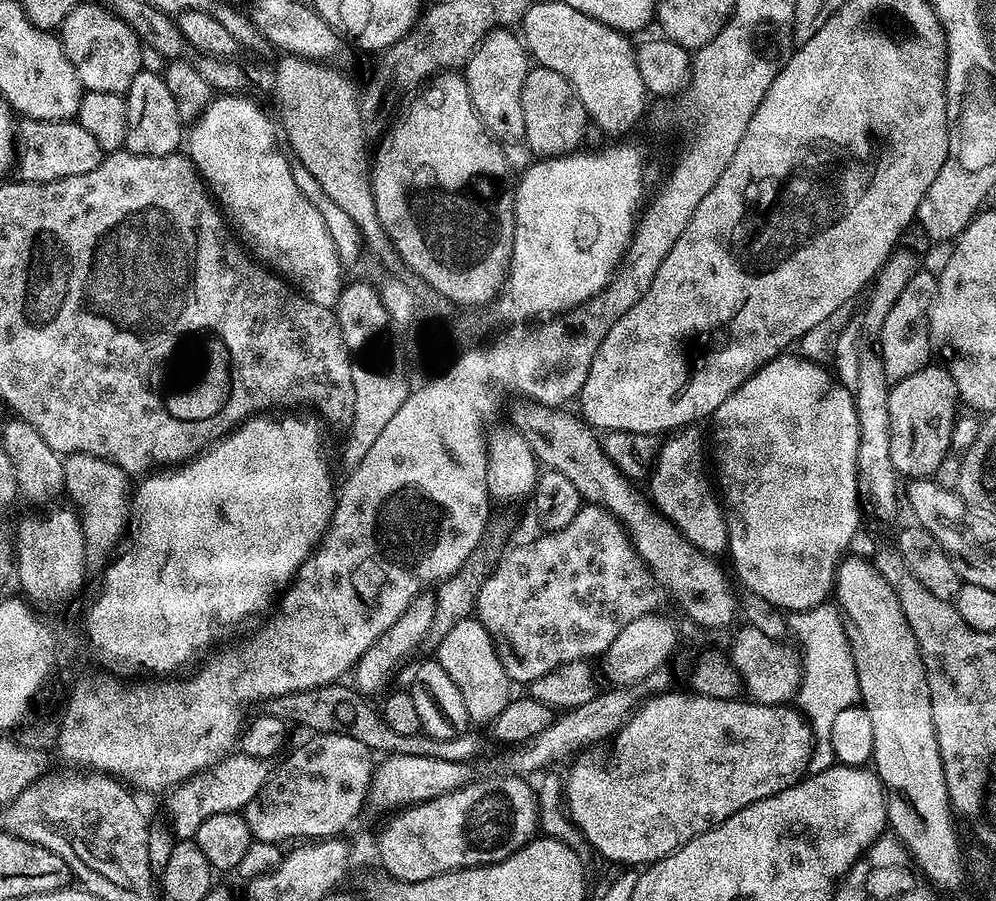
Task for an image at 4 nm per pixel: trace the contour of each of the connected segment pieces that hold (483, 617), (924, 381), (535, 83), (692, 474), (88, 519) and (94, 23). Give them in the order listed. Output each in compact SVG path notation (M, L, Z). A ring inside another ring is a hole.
M585 503L574 514L573 520L568 525L562 526L561 529L556 531L545 531L541 535L537 540L530 541L529 544L520 544L517 548L512 546L507 549L493 571L484 579L481 592L476 594L474 611L482 622L482 626L486 626L486 630L490 634L509 681L515 682L517 685L519 685L518 683L524 684L524 686L531 685L532 681L542 678L542 674L552 672L566 662L593 658L592 656L596 655L599 657L601 654L607 653L609 646L614 642L614 638L618 638L618 634L626 625L634 622L634 618L649 615L655 609L652 607L656 604L656 592L658 593L656 579L652 577L652 573L648 571L648 567L642 562L640 555L636 553L636 548L629 540L624 527L605 508L600 508L597 504Z
M929 366L891 385L889 394L890 461L901 477L932 478L952 448L952 427L958 419L956 383L947 368Z
M529 67L522 86L522 122L526 126L526 143L533 157L567 156L585 143L584 132L590 121L578 94L558 74L549 68Z
M688 426L665 439L669 440L661 446L660 453L654 456L657 464L656 469L655 464L651 469L650 496L656 507L692 545L705 554L723 553L728 547L728 523L724 521L724 509L714 491L713 481L711 484L704 473L704 444L700 441L698 429Z
M75 452L63 457L63 462L64 492L72 499L71 507L79 519L84 551L89 557L104 556L130 524L130 477L114 462L94 454Z
M77 3L58 29L66 58L76 68L80 84L89 92L127 93L130 82L142 71L142 41L132 27L115 11L107 12L100 4Z

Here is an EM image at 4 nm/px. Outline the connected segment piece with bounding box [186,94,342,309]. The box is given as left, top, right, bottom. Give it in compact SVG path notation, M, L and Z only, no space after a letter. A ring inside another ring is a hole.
M244 94L217 95L208 109L191 125L192 133L189 136L187 133L186 136L186 155L222 209L223 215L233 225L236 223L240 227L239 235L245 241L248 239L253 244L253 248L250 248L251 255L295 285L305 296L318 302L318 306L335 309L342 287L340 255L338 250L334 250L334 238L330 238L330 230L326 230L322 214L318 214L310 198L298 190L292 164L276 145L278 128L274 120L273 124L271 118L254 101L247 100Z

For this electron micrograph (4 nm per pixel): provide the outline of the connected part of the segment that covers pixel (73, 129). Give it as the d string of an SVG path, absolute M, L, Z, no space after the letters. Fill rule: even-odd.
M75 119L19 121L16 128L16 160L19 179L25 184L45 184L62 178L74 178L74 174L87 174L104 161L105 153L97 140Z

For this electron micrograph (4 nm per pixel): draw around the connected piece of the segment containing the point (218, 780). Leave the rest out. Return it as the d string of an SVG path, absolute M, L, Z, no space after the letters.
M229 754L211 768L196 772L189 780L180 781L167 793L168 816L172 819L171 831L181 840L191 840L198 826L206 822L206 818L223 812L240 812L251 805L268 781L268 764L267 759L258 756Z

